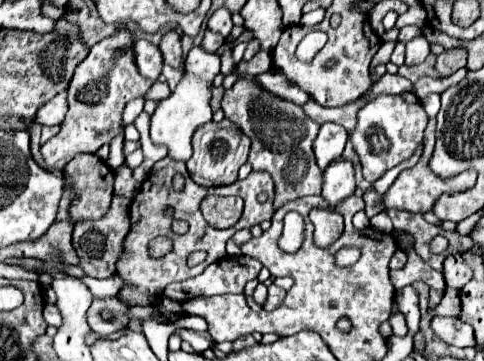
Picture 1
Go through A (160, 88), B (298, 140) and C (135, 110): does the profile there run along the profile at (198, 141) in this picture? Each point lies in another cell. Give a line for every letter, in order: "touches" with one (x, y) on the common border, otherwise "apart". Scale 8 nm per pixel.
A: apart
B: touches (243, 133)
C: apart

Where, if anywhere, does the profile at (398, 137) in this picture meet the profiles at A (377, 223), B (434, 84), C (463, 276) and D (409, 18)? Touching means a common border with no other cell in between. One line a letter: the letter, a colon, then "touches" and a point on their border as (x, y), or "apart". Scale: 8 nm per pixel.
A: apart
B: touches (415, 94)
C: apart
D: apart

